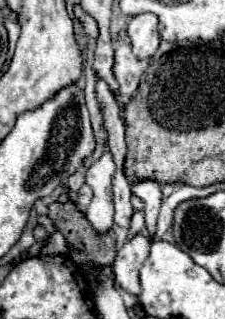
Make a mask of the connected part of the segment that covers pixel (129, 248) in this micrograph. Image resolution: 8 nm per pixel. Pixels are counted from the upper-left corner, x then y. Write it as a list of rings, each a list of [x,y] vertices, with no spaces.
[[[136,235],[134,239],[126,241],[124,247],[118,251],[116,259],[114,259],[114,275],[116,275],[116,283],[132,293],[132,295],[140,295],[140,281],[138,281],[138,273],[142,263],[146,261],[150,253],[150,239],[144,235]]]

